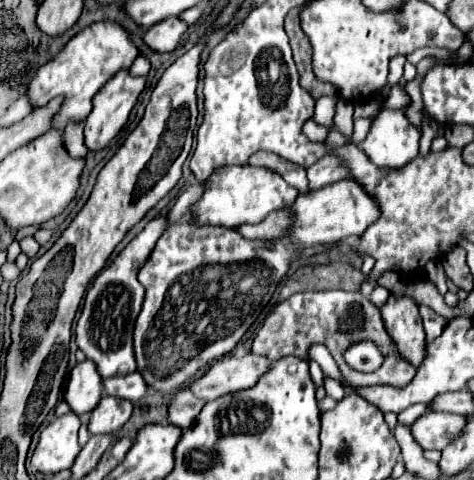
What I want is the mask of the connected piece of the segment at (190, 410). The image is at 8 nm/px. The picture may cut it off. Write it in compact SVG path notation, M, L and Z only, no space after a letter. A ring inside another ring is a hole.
M187 387L179 389L173 405L169 407L169 421L173 421L175 425L179 425L181 429L185 429L187 425L191 425L191 421L195 421L195 417L199 415L199 409L203 409L205 401L199 401L199 397L195 397Z

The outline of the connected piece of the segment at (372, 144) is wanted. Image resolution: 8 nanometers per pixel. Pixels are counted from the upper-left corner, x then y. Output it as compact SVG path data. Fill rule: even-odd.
M405 107L383 109L374 119L361 149L375 165L401 169L419 153L419 139L421 131L411 125Z

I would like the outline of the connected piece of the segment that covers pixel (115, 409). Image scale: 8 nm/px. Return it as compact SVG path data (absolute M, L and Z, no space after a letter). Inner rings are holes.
M103 397L99 405L91 411L89 433L111 435L117 433L131 417L133 403L121 397Z

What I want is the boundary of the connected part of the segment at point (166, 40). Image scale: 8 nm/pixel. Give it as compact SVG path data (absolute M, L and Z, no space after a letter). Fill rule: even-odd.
M169 17L167 21L159 21L151 29L147 29L145 43L159 53L173 51L185 31L187 23L181 17Z

